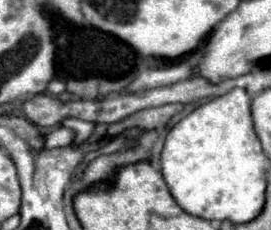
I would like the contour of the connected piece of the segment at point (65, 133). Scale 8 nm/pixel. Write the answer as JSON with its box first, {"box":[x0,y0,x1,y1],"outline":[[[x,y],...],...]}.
{"box":[43,127,73,149],"outline":[[[59,127],[47,135],[43,135],[43,145],[47,149],[55,149],[55,147],[67,147],[73,139],[73,131],[67,127]]]}

